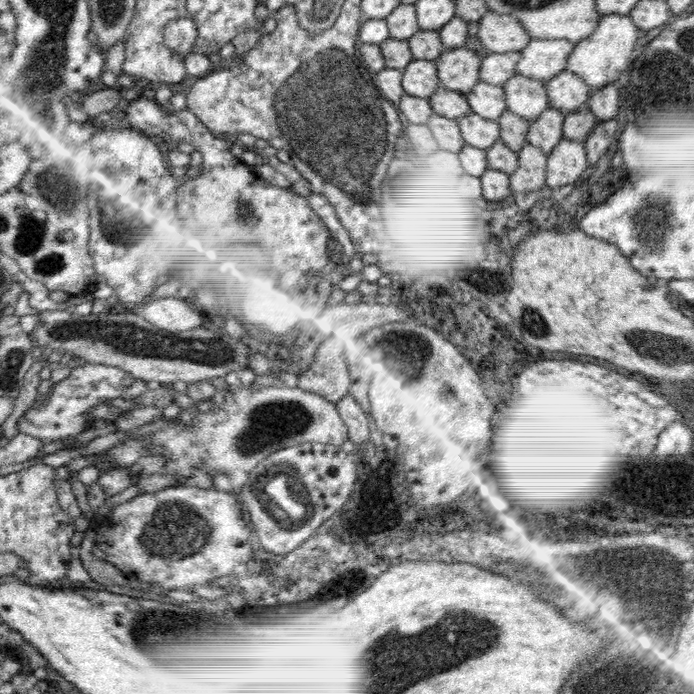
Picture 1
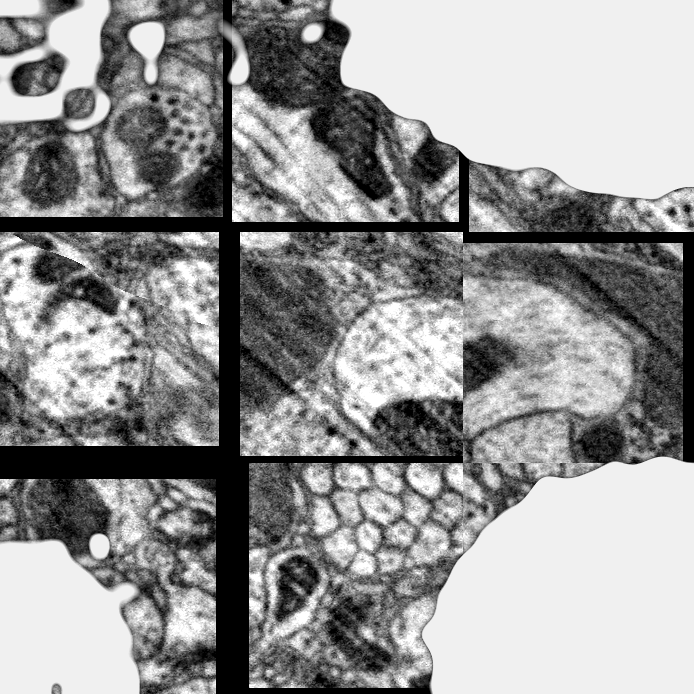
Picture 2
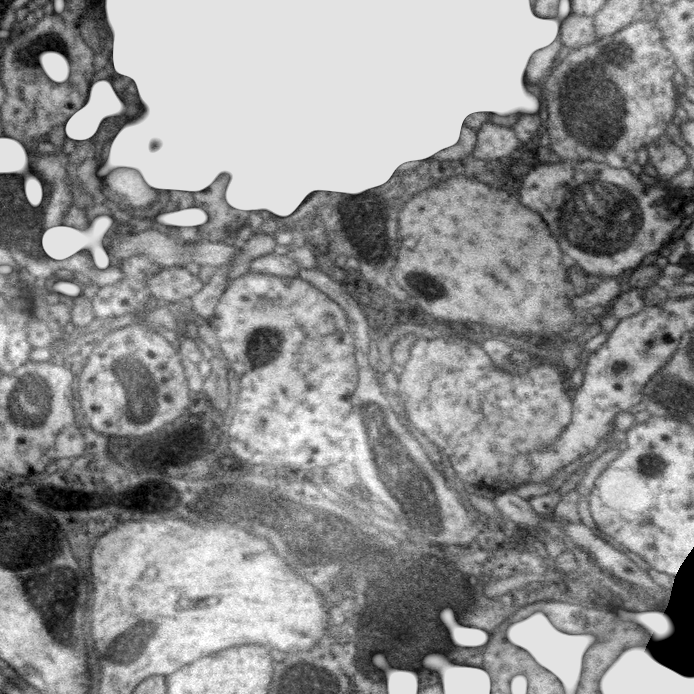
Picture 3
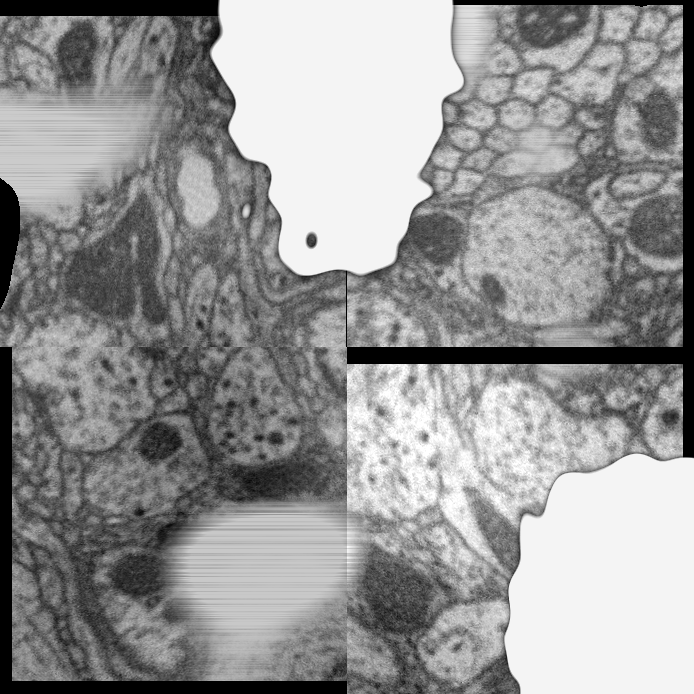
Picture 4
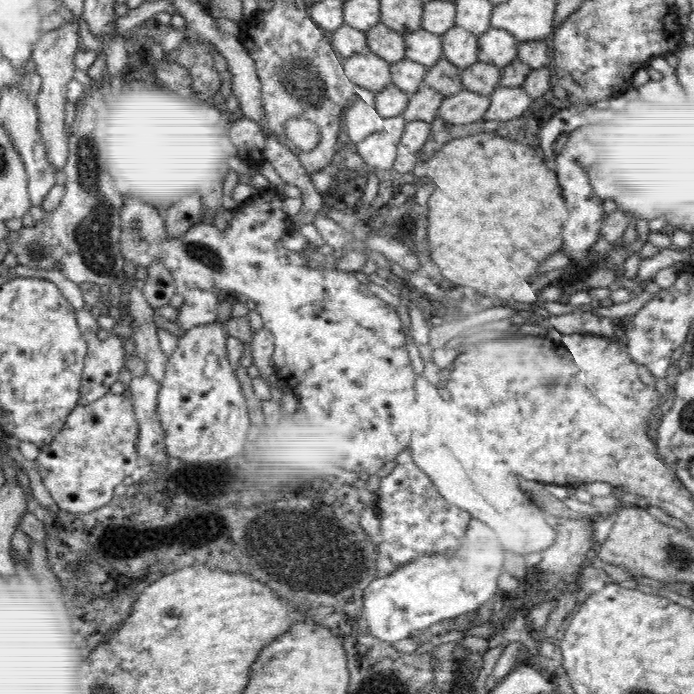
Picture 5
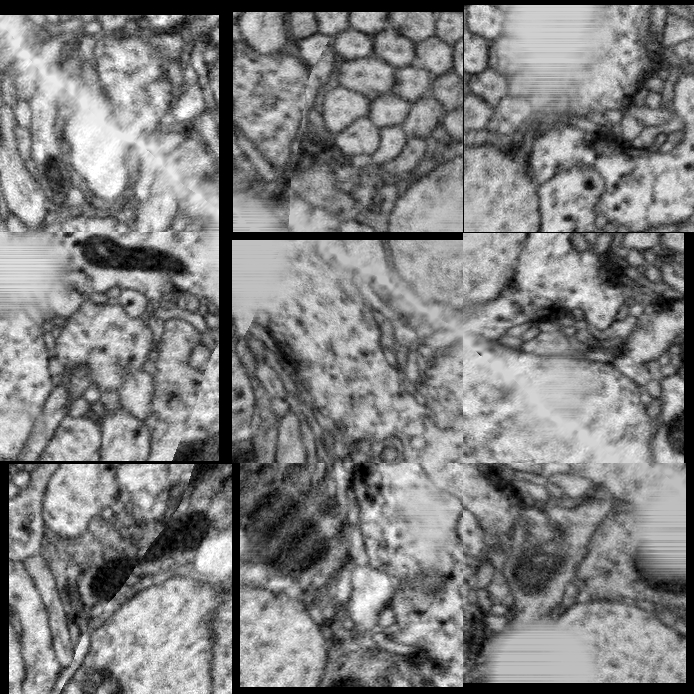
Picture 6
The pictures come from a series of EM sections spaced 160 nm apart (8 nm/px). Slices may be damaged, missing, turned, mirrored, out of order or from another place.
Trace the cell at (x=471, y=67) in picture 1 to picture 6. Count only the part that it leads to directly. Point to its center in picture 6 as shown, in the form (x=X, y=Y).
(x=411, y=16)

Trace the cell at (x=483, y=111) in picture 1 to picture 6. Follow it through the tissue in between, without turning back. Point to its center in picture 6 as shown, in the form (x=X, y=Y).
(x=437, y=56)

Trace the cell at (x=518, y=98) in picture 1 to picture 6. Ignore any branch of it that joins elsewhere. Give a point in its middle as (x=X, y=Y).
(x=471, y=53)

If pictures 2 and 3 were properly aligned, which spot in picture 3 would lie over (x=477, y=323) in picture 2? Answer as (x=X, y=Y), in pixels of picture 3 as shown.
(x=203, y=556)

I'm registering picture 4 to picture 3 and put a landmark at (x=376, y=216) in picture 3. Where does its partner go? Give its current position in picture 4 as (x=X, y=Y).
(x=449, y=229)

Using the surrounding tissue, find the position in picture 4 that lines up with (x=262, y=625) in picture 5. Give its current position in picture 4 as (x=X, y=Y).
(x=326, y=622)

